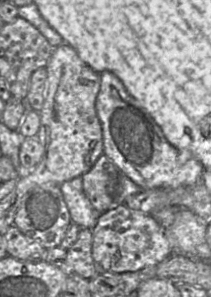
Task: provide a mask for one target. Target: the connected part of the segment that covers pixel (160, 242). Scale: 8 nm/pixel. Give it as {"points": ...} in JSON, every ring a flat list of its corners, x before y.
{"points":[[116,202,103,212,92,230,92,257,97,274,136,272,164,261,173,253,165,228,150,214]]}

